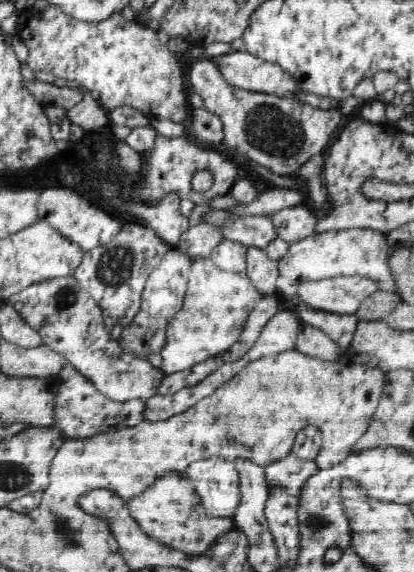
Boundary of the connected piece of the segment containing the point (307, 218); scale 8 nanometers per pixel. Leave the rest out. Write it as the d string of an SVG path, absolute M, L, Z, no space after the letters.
M305 205L286 207L270 214L269 218L274 227L277 227L280 239L289 244L315 233L317 214L312 214Z

